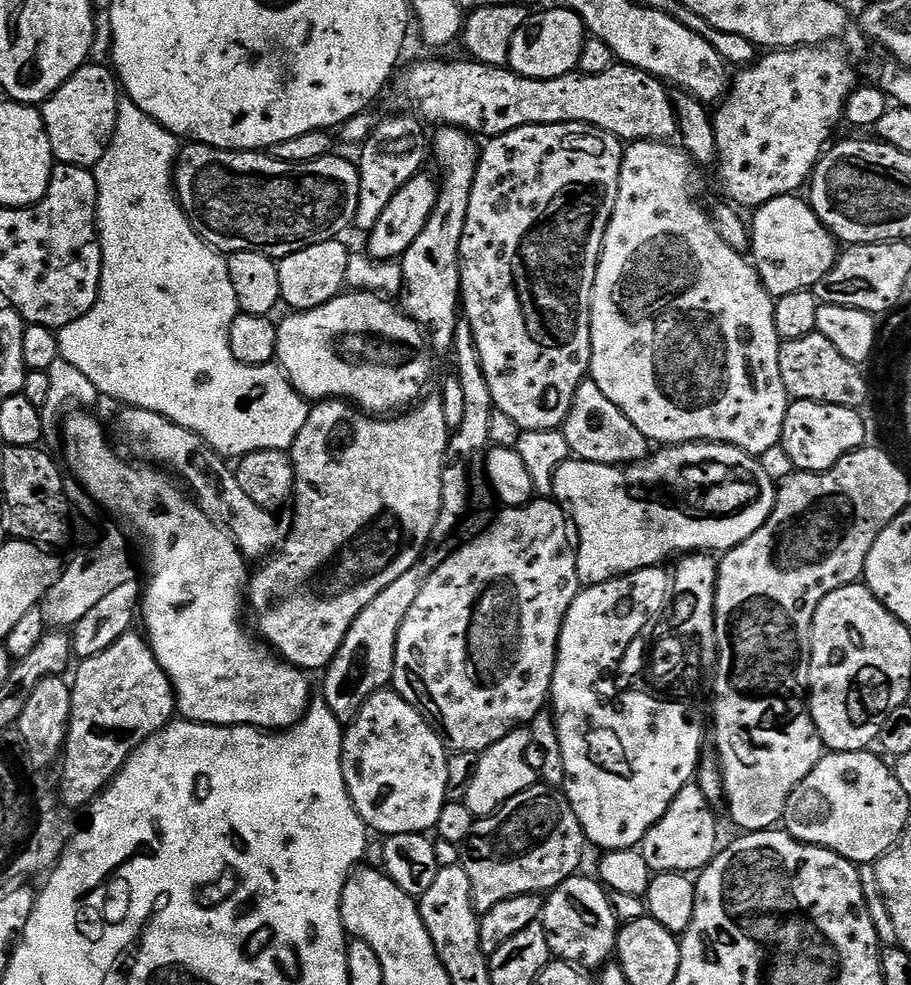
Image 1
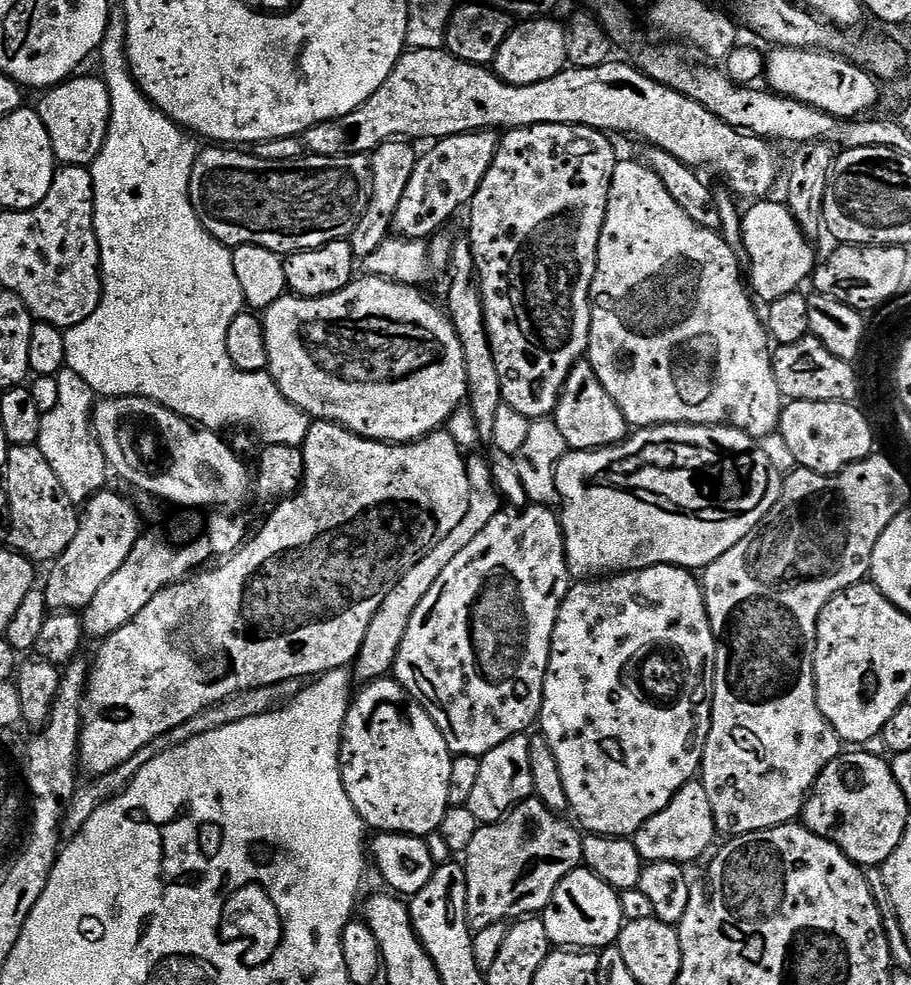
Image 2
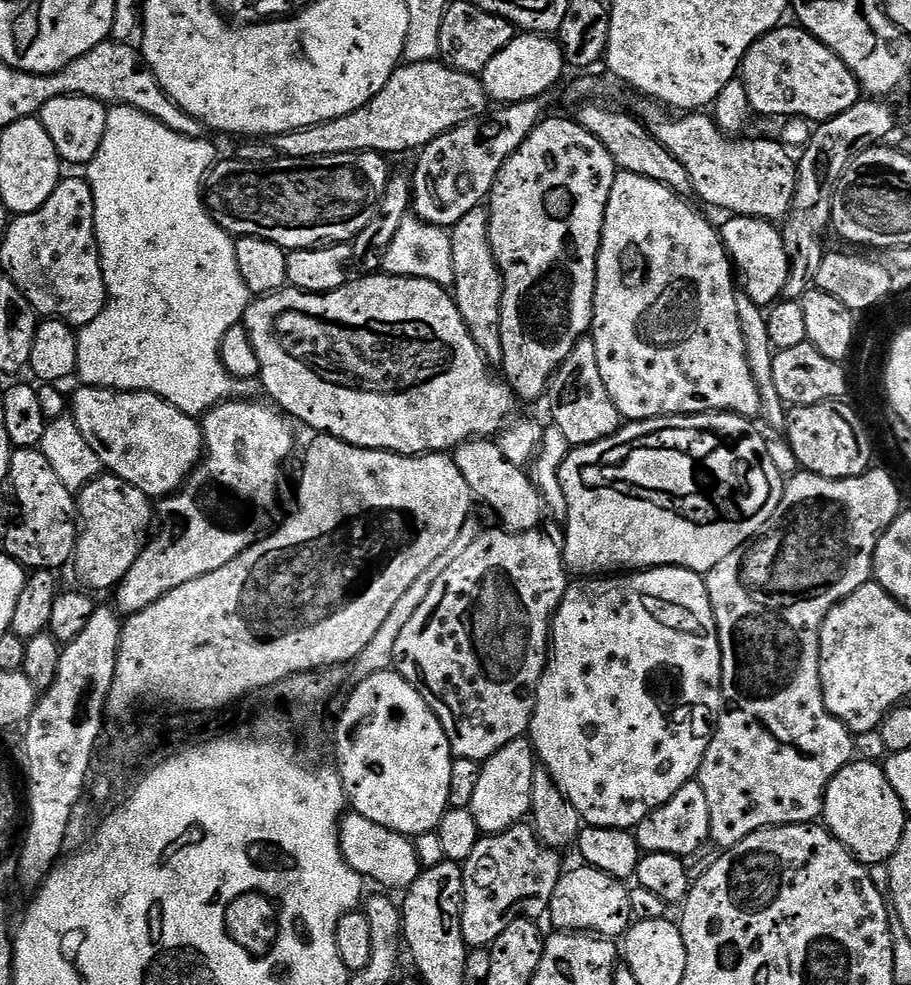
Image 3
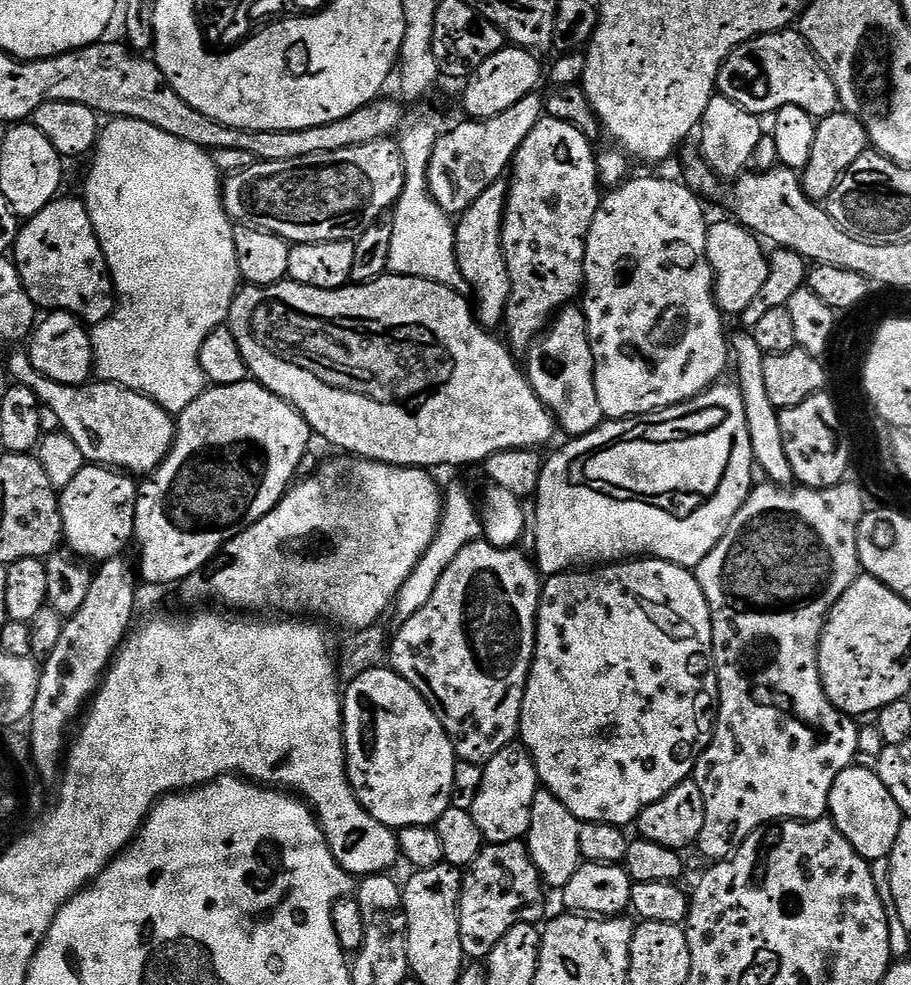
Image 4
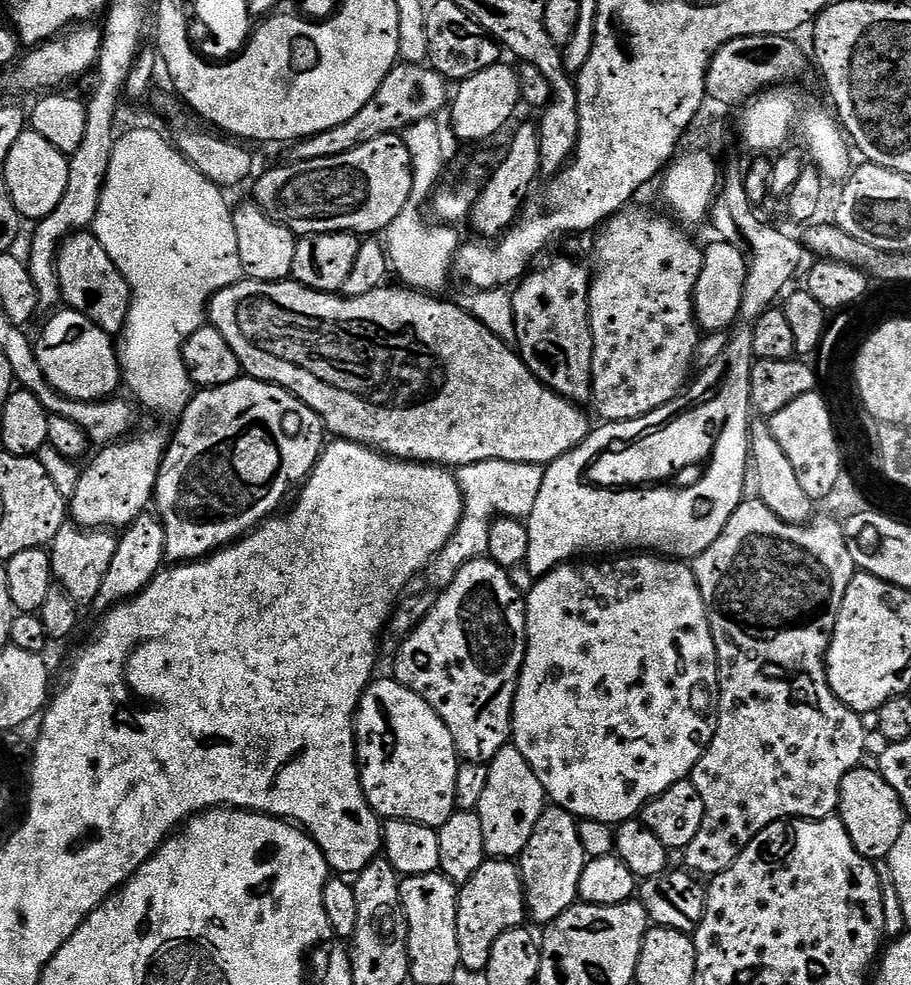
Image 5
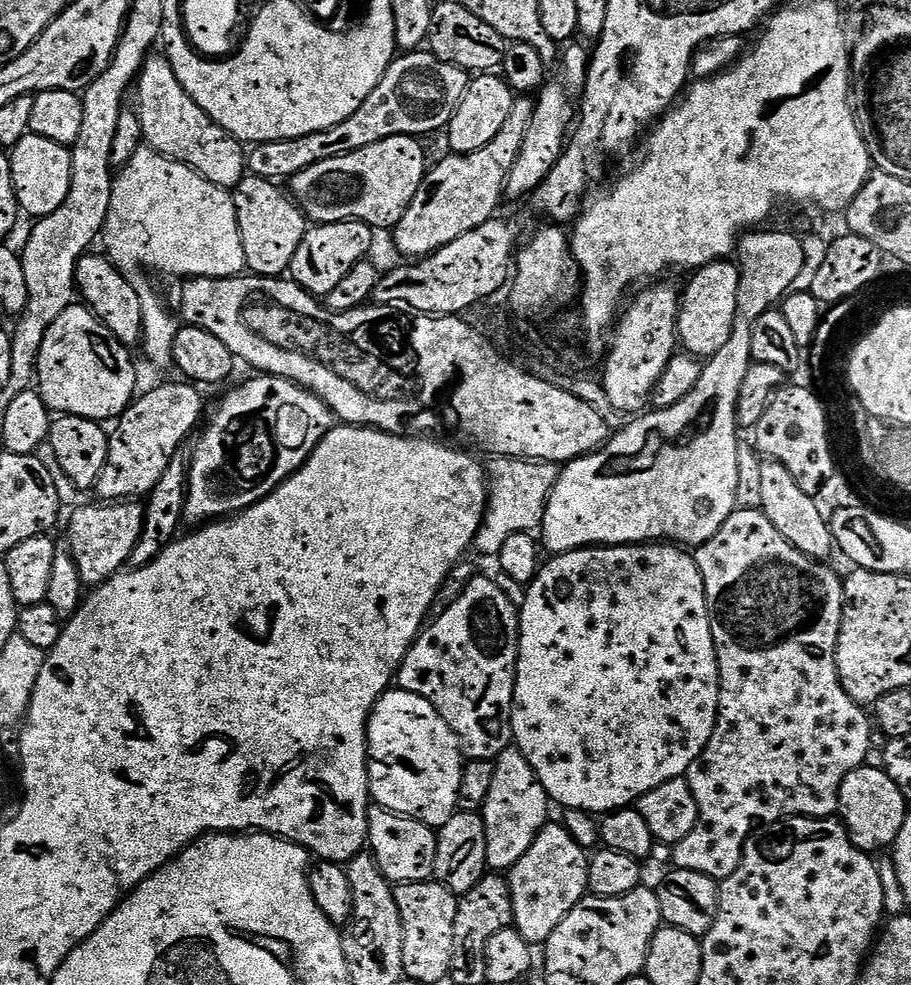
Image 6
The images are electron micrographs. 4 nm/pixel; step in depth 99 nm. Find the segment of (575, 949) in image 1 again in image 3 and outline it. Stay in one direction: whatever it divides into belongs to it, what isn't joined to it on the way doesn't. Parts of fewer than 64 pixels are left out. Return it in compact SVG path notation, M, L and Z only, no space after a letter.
M579 866L561 875L558 886L554 886L554 898L546 913L552 919L552 928L562 932L587 932L605 938L620 938L628 931L634 917L630 910L629 885L616 880L602 870Z

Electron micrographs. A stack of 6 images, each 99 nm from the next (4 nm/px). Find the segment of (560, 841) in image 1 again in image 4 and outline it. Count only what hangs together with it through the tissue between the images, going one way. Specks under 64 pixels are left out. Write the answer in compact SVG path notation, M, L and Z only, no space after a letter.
M515 840L505 844L488 844L480 857L475 860L464 876L464 885L460 891L460 937L465 957L472 962L483 961L502 942L502 934L519 924L536 924L543 921L544 892L546 885L540 876L538 866L534 864L528 853L524 840Z

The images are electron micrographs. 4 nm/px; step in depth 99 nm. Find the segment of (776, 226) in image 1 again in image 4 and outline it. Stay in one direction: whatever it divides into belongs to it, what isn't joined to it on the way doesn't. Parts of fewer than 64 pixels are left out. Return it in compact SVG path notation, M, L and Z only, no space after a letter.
M720 220L717 224L715 221L709 227L706 252L712 274L716 277L716 301L721 312L739 314L760 296L760 291L766 286L770 260L760 249L762 244L755 232L749 232L743 224L729 220Z

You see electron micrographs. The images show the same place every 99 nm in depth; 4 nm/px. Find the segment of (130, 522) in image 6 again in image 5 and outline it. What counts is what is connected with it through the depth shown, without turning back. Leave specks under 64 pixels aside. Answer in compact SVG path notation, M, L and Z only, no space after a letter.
M66 522L50 545L52 579L77 606L92 606L99 595L102 582L106 582L106 570L114 558L117 537L102 528L81 528L75 522Z

